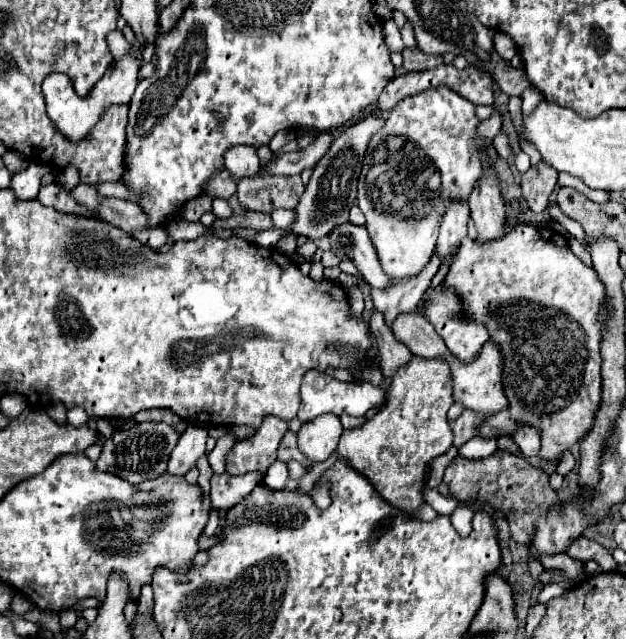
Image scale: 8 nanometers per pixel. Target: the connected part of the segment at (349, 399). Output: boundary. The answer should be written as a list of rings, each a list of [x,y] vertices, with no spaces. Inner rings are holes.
[[[309,371],[303,377],[303,385],[301,385],[301,409],[297,413],[299,421],[313,421],[315,417],[323,415],[323,413],[333,413],[333,415],[353,415],[353,417],[363,417],[369,409],[379,407],[385,401],[385,389],[379,385],[371,385],[371,383],[357,383],[357,381],[337,381],[327,373],[321,371]]]

